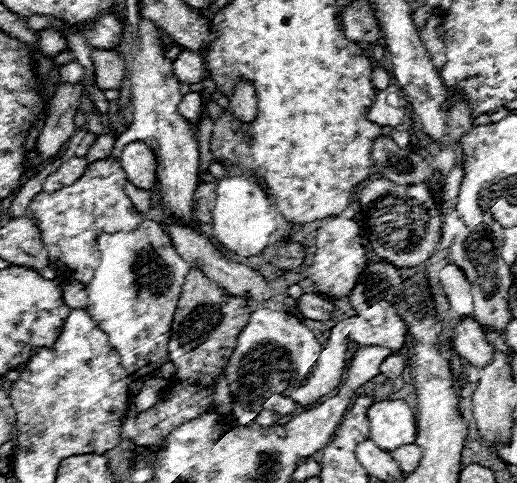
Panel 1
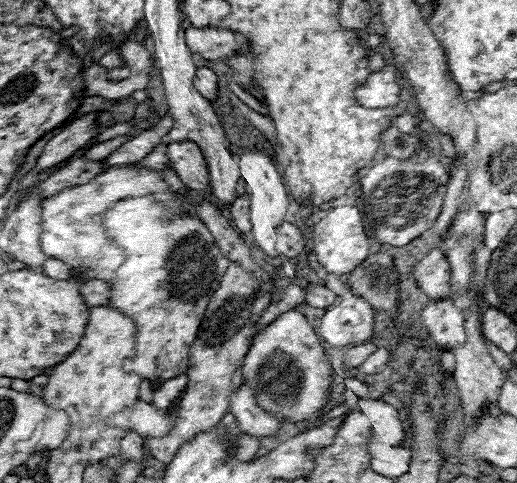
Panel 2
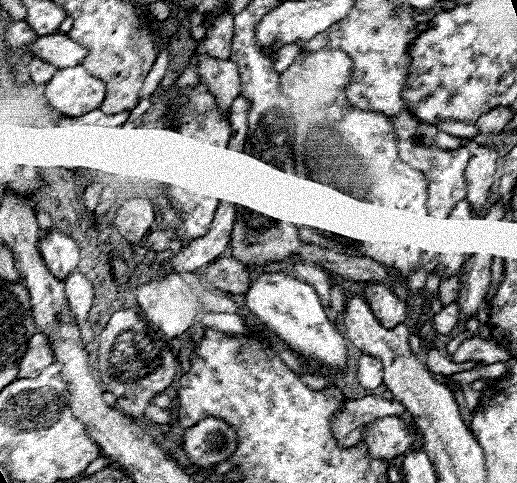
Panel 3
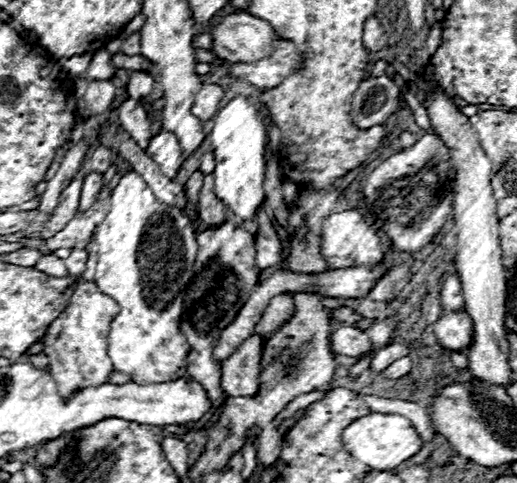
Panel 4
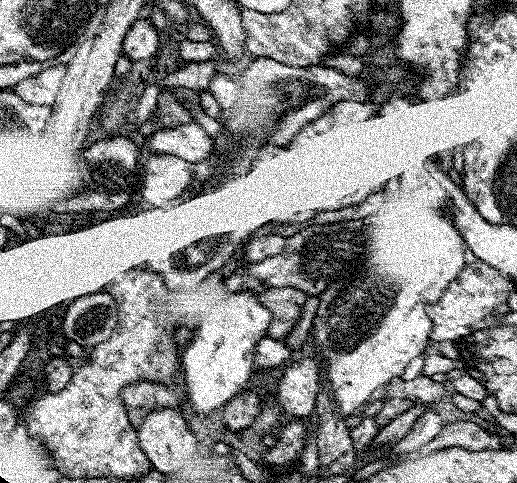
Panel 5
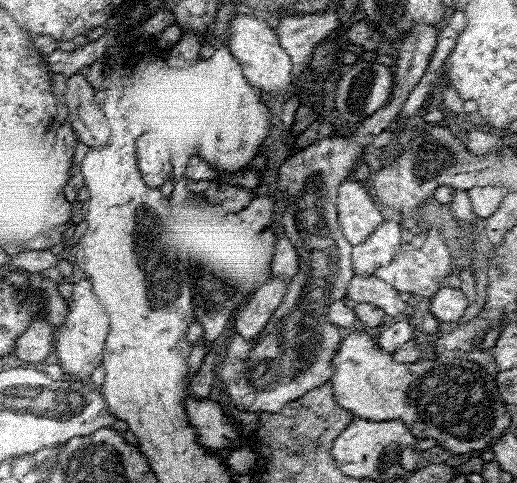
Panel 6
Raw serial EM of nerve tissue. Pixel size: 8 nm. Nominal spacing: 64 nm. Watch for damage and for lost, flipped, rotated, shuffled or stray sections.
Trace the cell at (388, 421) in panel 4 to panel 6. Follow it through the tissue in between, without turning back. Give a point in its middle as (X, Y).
(384, 450)

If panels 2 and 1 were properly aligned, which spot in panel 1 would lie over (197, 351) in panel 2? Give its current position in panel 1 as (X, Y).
(177, 350)

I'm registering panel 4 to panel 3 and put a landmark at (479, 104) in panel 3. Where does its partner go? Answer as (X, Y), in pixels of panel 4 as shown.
(21, 271)

